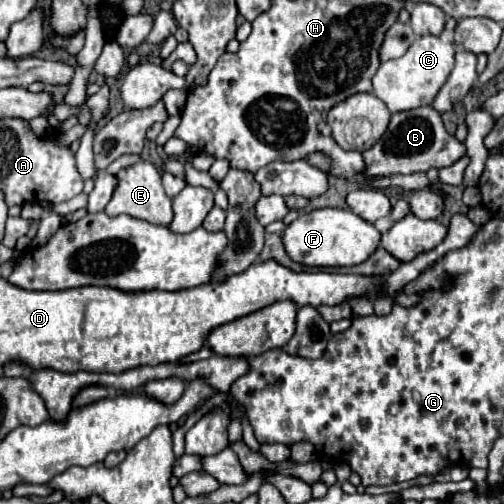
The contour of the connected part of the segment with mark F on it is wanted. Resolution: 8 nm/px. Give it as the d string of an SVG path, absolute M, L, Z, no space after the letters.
M316 209L292 221L282 235L288 257L306 267L352 267L366 261L380 245L376 227L348 209Z

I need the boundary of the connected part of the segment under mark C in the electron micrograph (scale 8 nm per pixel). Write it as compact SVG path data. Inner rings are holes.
M424 35L424 37L416 39L402 57L390 59L378 67L376 75L372 77L374 95L378 99L382 99L392 113L430 105L430 99L434 99L438 95L438 91L446 83L452 67L454 67L454 45L442 43L440 37L436 37L436 35Z

